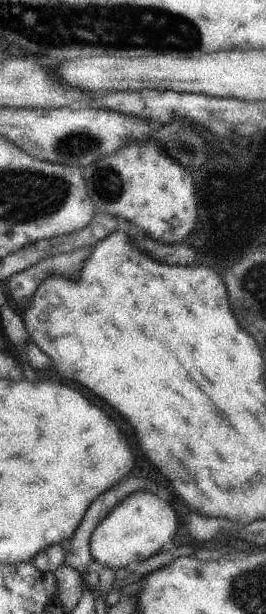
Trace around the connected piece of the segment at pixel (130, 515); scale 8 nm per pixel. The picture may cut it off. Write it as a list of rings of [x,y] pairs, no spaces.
[[[135,493],[127,499],[123,499],[119,505],[115,505],[115,509],[97,525],[90,539],[91,555],[96,564],[100,564],[101,567],[113,567],[115,569],[124,567],[127,569],[127,565],[141,563],[141,561],[159,553],[164,546],[171,543],[177,529],[179,529],[179,519],[167,501],[159,499],[155,493]]]

